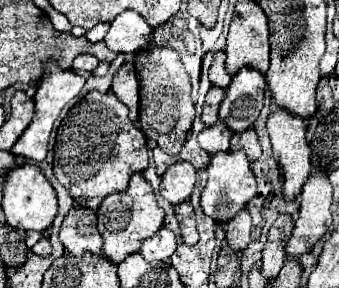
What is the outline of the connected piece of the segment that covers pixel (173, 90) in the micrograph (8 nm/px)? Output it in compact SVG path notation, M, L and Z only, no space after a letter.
M152 44L136 54L136 72L140 84L140 128L146 138L154 140L166 154L176 156L182 150L192 120L196 116L190 100L190 76L186 74L178 52Z

